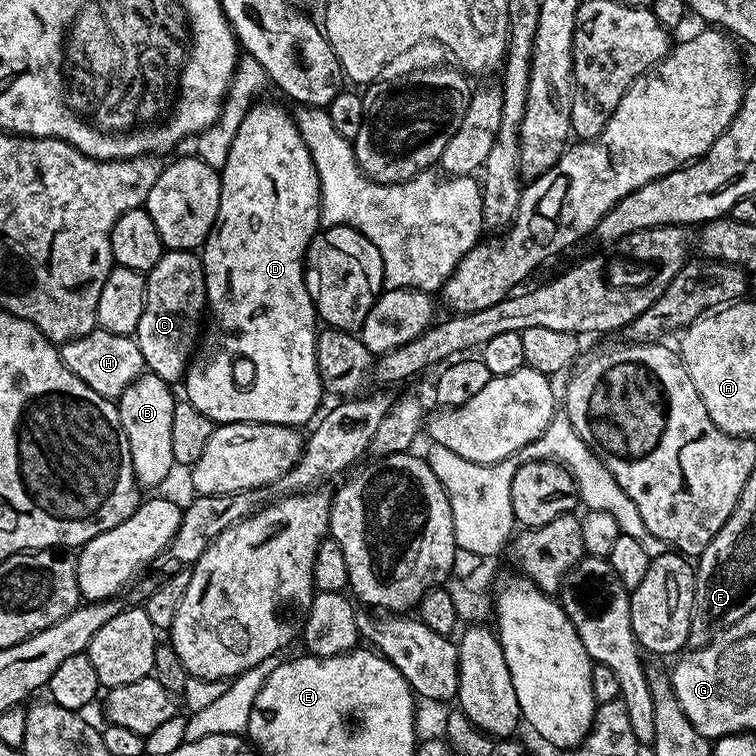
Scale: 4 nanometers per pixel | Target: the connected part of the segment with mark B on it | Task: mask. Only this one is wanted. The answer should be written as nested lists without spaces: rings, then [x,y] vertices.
[[[145,371],[118,397],[118,407],[122,418],[122,430],[126,430],[126,460],[130,465],[130,472],[134,475],[135,483],[141,489],[156,488],[168,475],[176,464],[174,445],[170,443],[170,429],[174,423],[174,406],[177,397],[172,396],[173,385],[153,372]]]

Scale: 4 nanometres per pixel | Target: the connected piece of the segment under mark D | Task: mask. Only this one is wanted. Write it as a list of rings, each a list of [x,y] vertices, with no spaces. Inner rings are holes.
[[[276,104],[249,108],[238,126],[238,134],[234,134],[234,142],[230,142],[226,162],[224,167],[219,169],[219,173],[218,218],[202,245],[210,319],[207,321],[206,331],[189,363],[188,371],[184,373],[183,395],[199,412],[206,414],[209,420],[216,424],[277,424],[291,428],[300,428],[308,423],[311,425],[321,411],[320,399],[325,399],[326,396],[324,383],[320,381],[318,374],[318,358],[316,357],[316,337],[318,335],[316,306],[312,296],[308,293],[308,287],[304,284],[304,258],[308,255],[308,243],[321,227],[320,183],[318,174],[314,170],[314,162],[310,158],[310,150],[306,150],[306,142],[302,142],[302,134],[298,130],[293,113],[291,111],[283,112]]]

